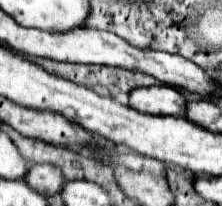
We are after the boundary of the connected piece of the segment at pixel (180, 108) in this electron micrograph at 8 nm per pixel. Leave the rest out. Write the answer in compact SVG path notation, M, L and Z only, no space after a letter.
M158 84L148 88L136 88L130 92L130 106L140 112L156 116L186 116L186 100L180 90Z

